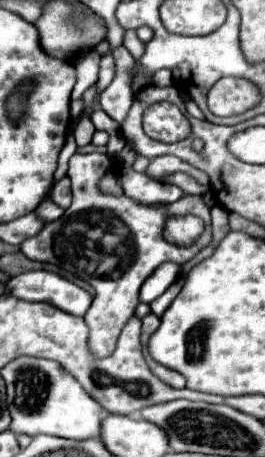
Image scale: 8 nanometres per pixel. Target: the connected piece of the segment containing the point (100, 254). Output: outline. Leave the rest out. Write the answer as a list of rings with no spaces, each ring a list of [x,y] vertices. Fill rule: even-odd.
[[[107,153],[72,154],[68,168],[74,194],[72,206],[62,218],[48,222],[38,236],[24,240],[20,244],[20,252],[30,260],[56,264],[94,288],[96,296],[84,320],[90,328],[90,350],[98,358],[106,358],[116,348],[120,330],[134,316],[134,310],[140,304],[138,294],[142,282],[156,270],[156,266],[176,260],[180,260],[176,264],[184,264],[212,242],[210,208],[202,196],[185,195],[170,206],[144,206],[132,202],[128,196],[102,196],[98,190],[98,180],[102,178],[104,170],[118,170],[116,160]],[[166,208],[168,216],[194,214],[204,220],[206,228],[194,246],[176,248],[162,238]]]

